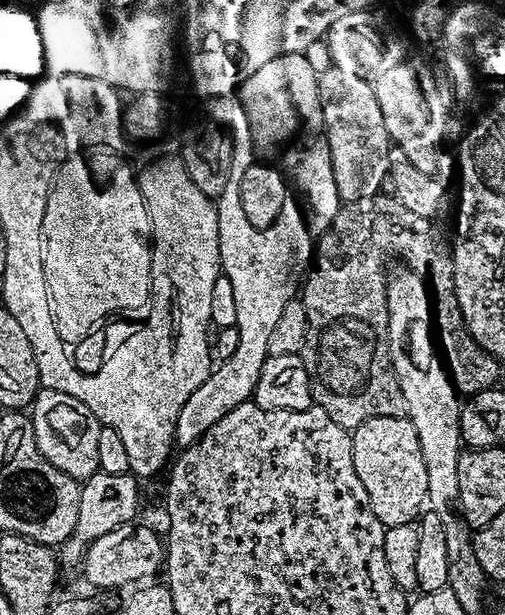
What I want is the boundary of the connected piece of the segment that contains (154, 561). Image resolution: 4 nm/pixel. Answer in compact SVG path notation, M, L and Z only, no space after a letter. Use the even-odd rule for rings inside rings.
M126 525L114 528L114 532L106 532L106 536L98 536L88 544L88 551L82 563L82 571L92 586L101 586L108 590L111 586L124 586L127 582L140 584L152 580L156 573L161 573L166 562L166 546L148 526Z

